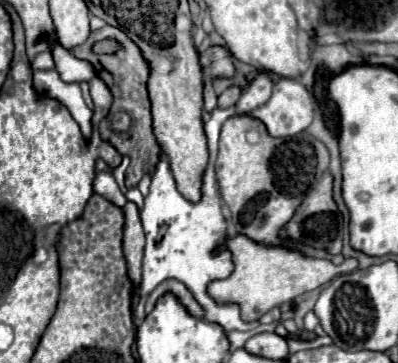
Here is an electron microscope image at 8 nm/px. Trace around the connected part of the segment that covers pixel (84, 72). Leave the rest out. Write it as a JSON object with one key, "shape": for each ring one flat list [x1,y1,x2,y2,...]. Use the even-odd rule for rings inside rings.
{"shape":[[57,40,51,44,51,56,55,60,55,70,59,72,59,78,63,82,87,82,95,76,93,66,87,60,79,60,71,54,71,50,63,48]]}

